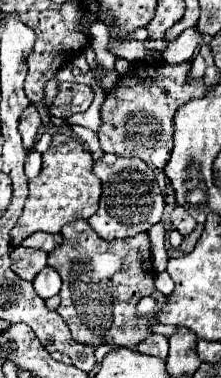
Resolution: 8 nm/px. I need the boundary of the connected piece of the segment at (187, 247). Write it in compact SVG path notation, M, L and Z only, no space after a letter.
M198 225L198 227L192 231L192 235L184 237L184 241L182 241L182 245L180 245L180 251L184 251L184 253L190 253L190 251L194 249L194 245L196 245L196 241L198 241L200 233L202 233L202 225Z

